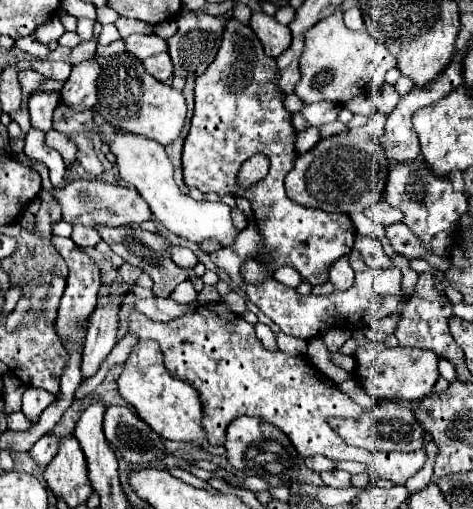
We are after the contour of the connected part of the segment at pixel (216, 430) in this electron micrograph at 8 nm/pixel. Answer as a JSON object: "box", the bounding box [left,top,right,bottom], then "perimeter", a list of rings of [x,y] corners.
{"box":[127,301,427,483],"perimeter":[[[221,301],[197,305],[195,311],[167,323],[151,321],[143,313],[133,311],[127,331],[141,339],[155,339],[161,345],[165,367],[181,381],[195,385],[195,391],[203,397],[203,431],[209,445],[223,445],[227,425],[237,417],[249,415],[281,429],[301,457],[323,455],[333,461],[359,461],[369,467],[373,477],[383,477],[393,483],[405,483],[427,459],[421,449],[413,453],[371,453],[347,445],[329,425],[329,417],[359,419],[365,409],[351,401],[347,393],[305,357],[289,355],[281,349],[269,351],[257,339],[255,327],[241,315],[231,313]]]}

